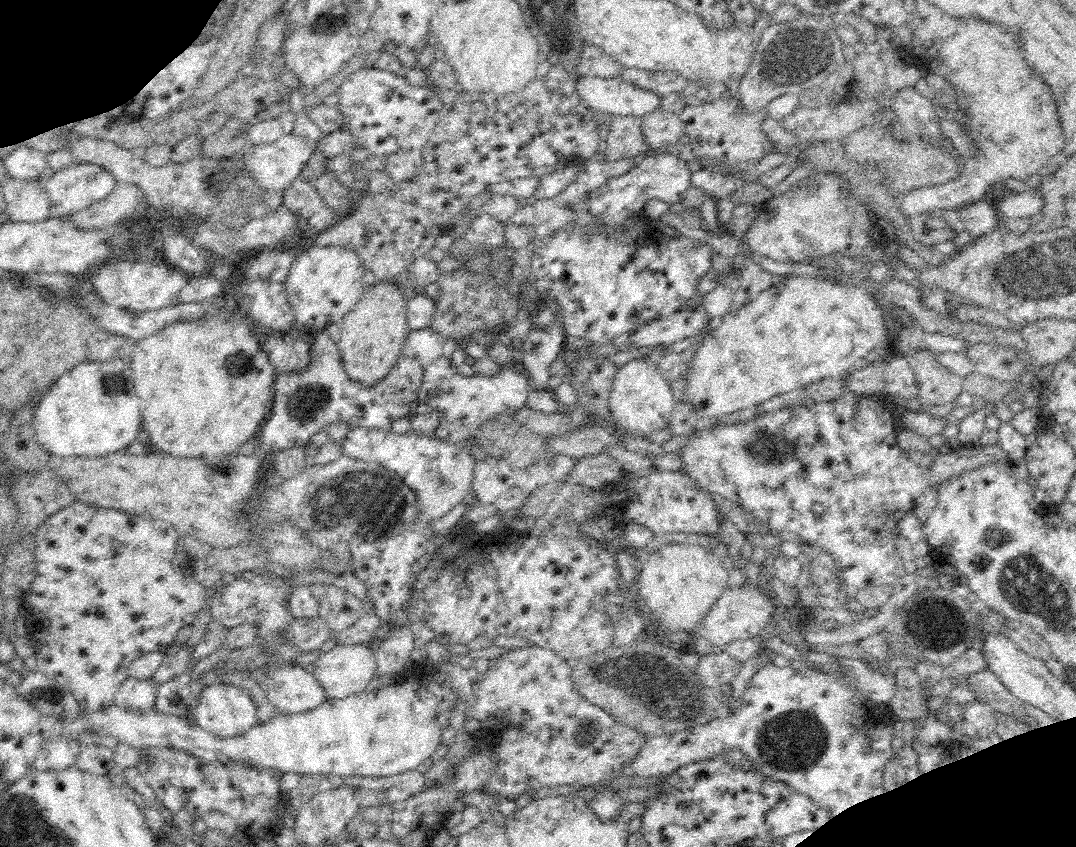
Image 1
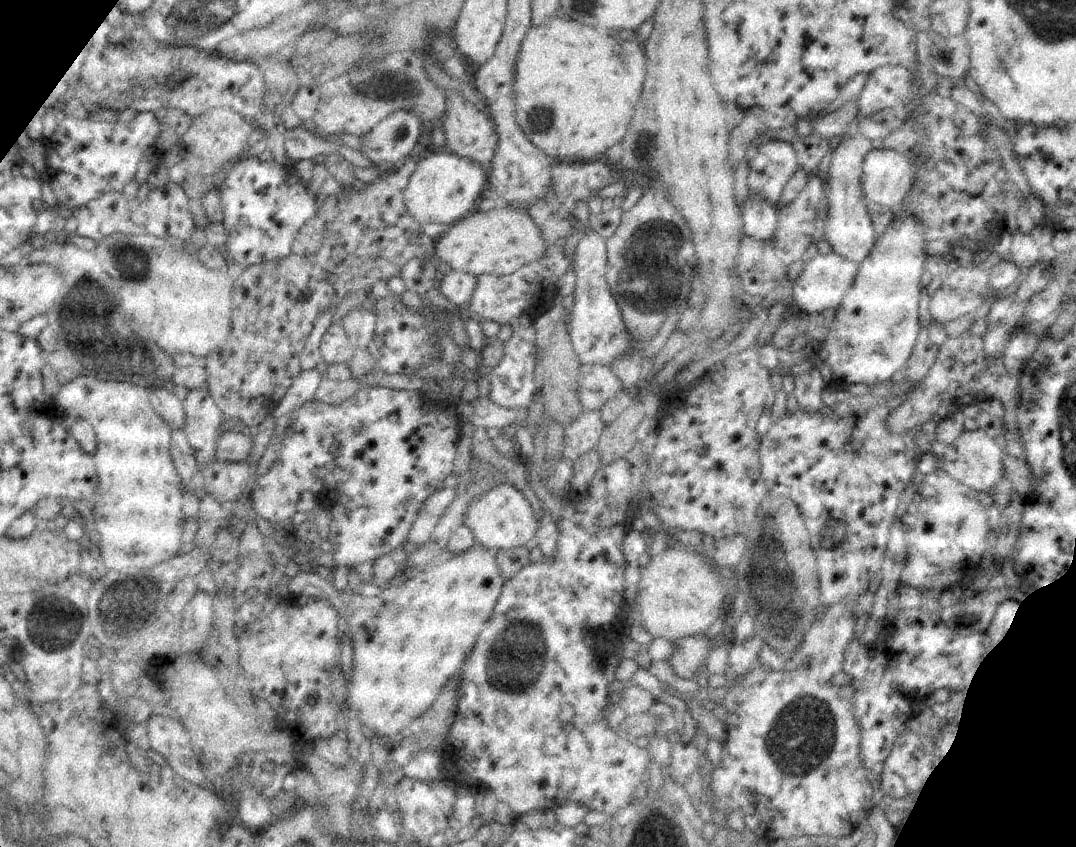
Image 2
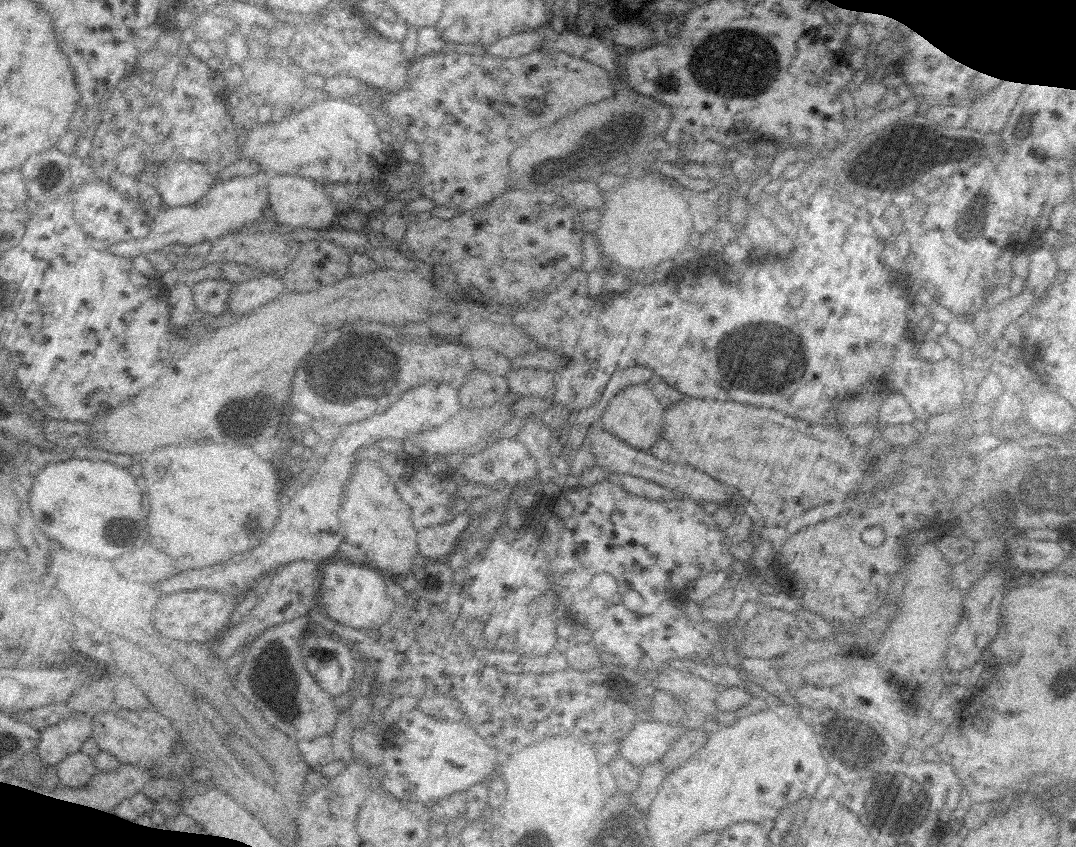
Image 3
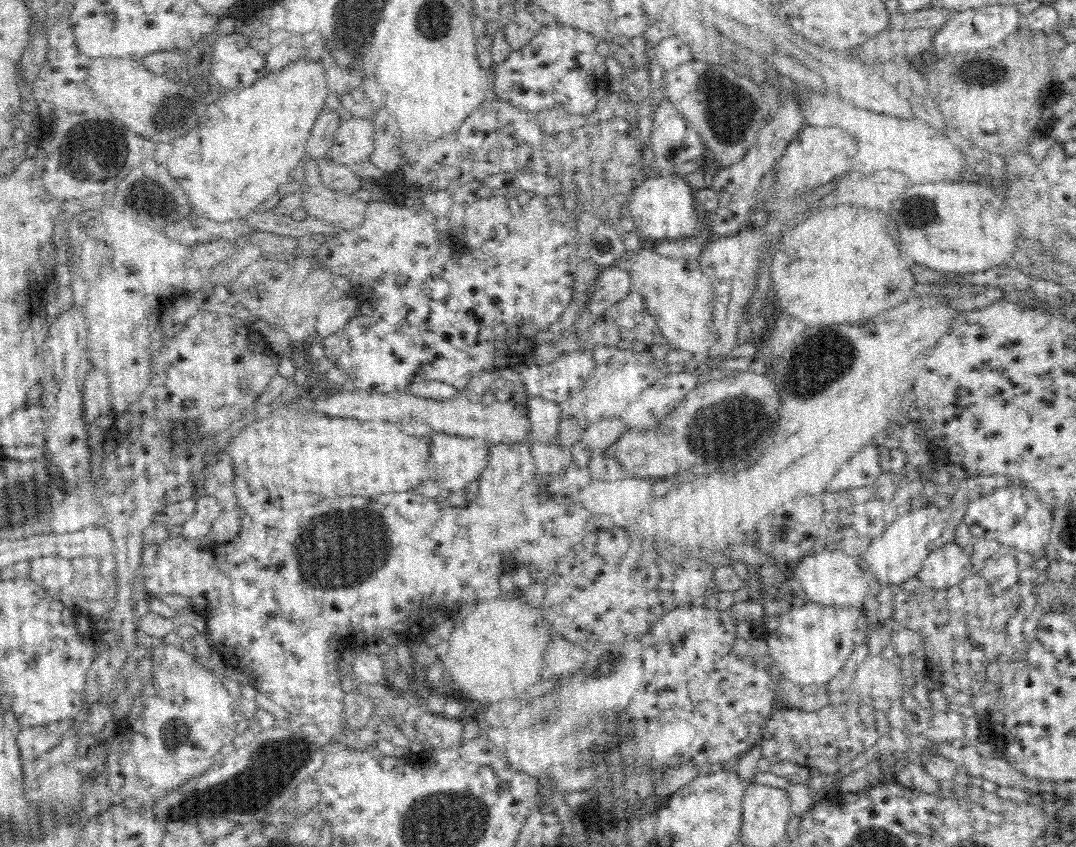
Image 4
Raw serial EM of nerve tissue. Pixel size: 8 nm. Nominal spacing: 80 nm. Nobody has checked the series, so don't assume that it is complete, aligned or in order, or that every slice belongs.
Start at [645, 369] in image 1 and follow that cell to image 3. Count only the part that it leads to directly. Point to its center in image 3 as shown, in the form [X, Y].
[631, 413]

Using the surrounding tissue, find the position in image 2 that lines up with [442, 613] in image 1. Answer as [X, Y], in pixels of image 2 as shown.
[743, 367]

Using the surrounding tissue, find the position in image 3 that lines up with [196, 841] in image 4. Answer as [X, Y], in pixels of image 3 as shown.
[977, 110]

